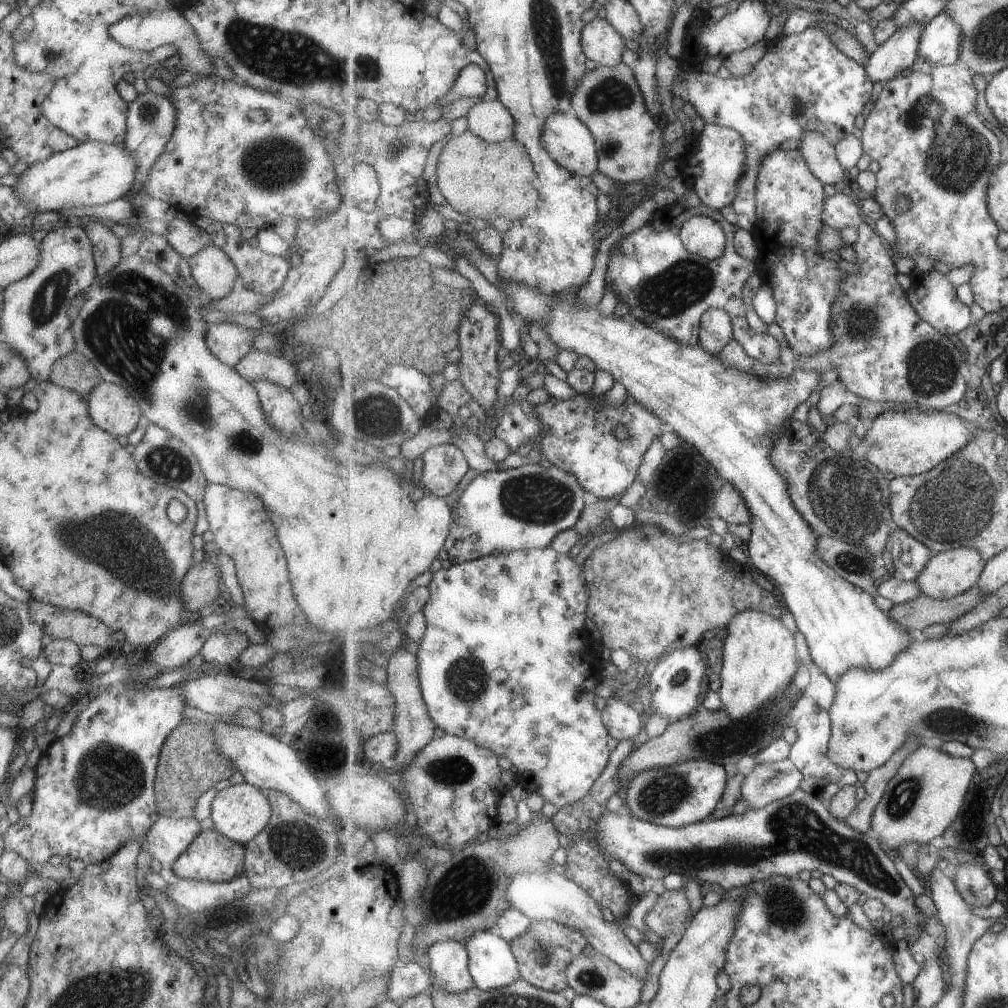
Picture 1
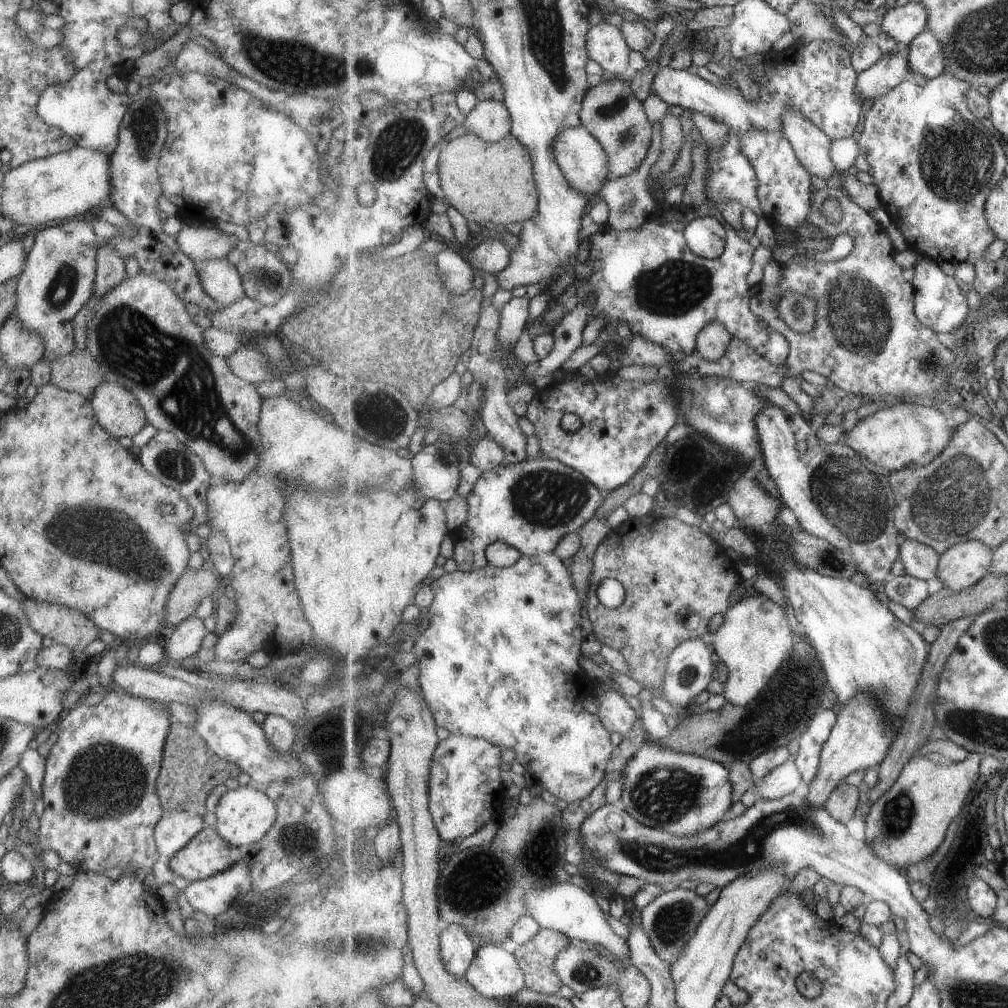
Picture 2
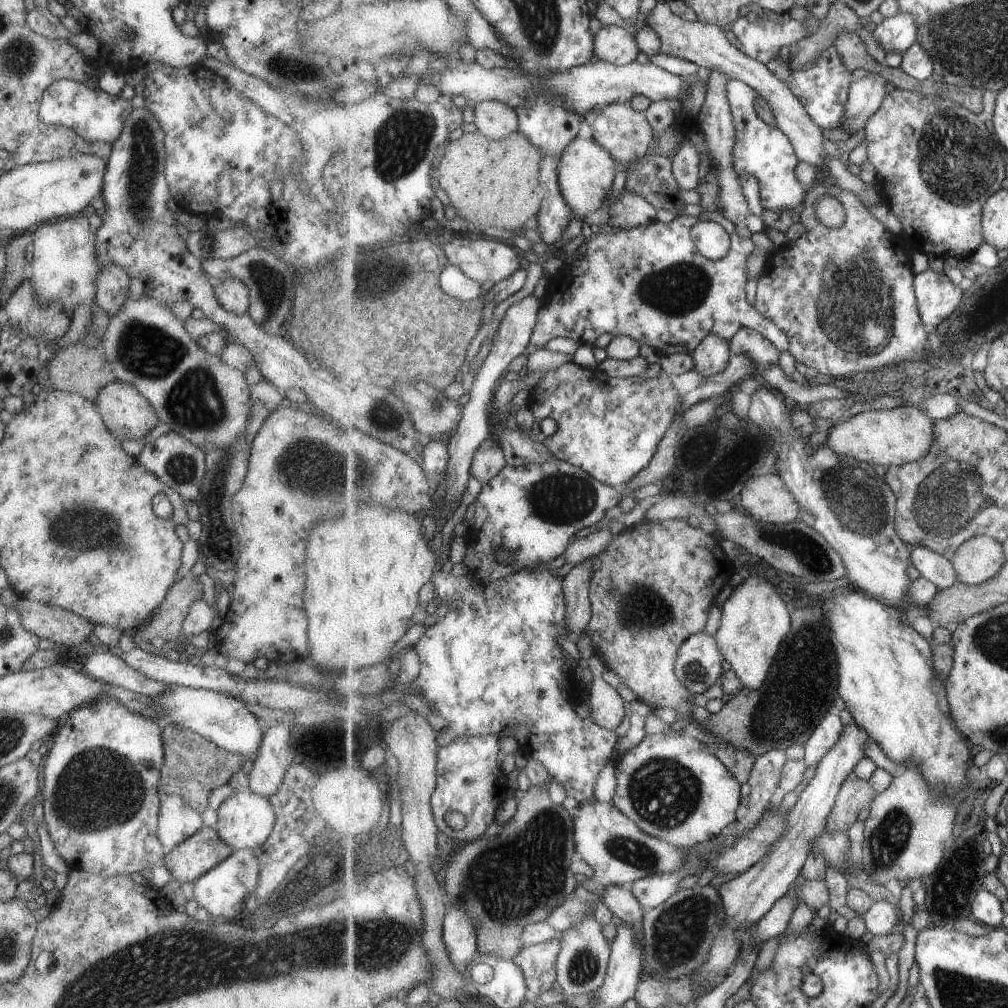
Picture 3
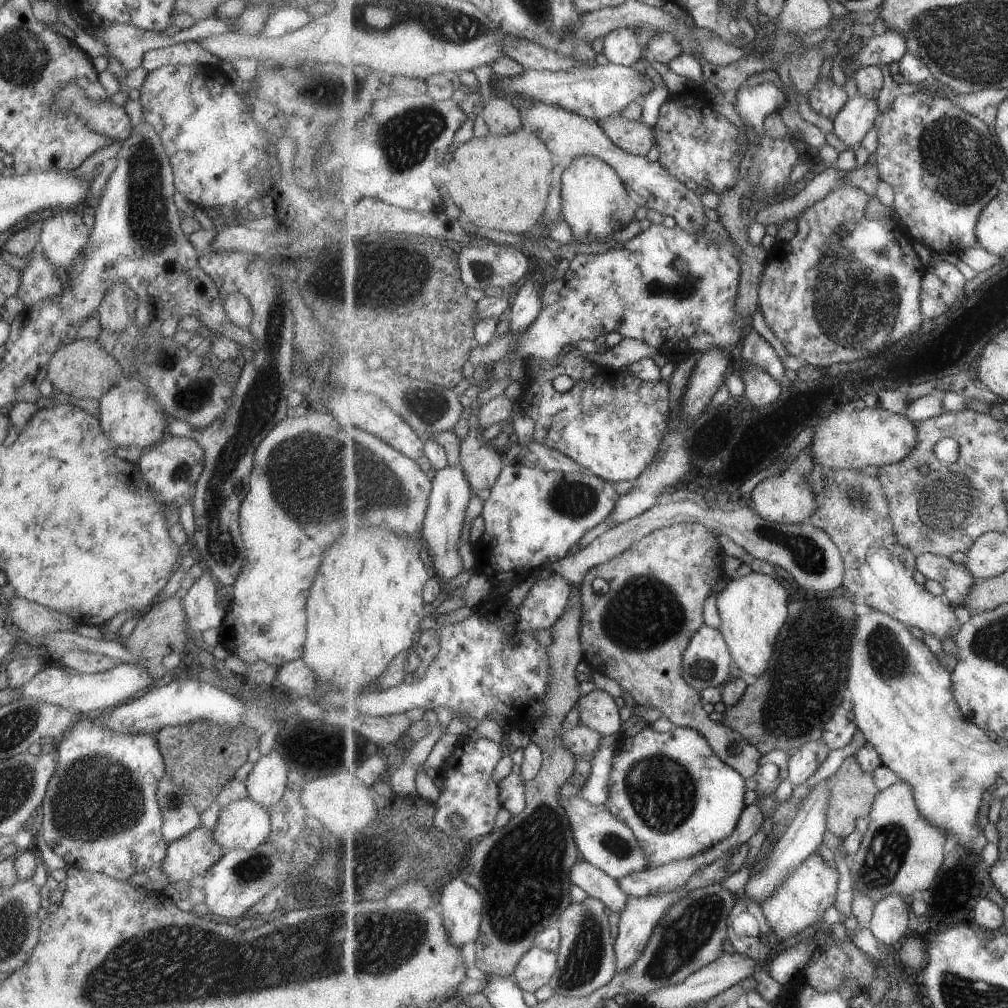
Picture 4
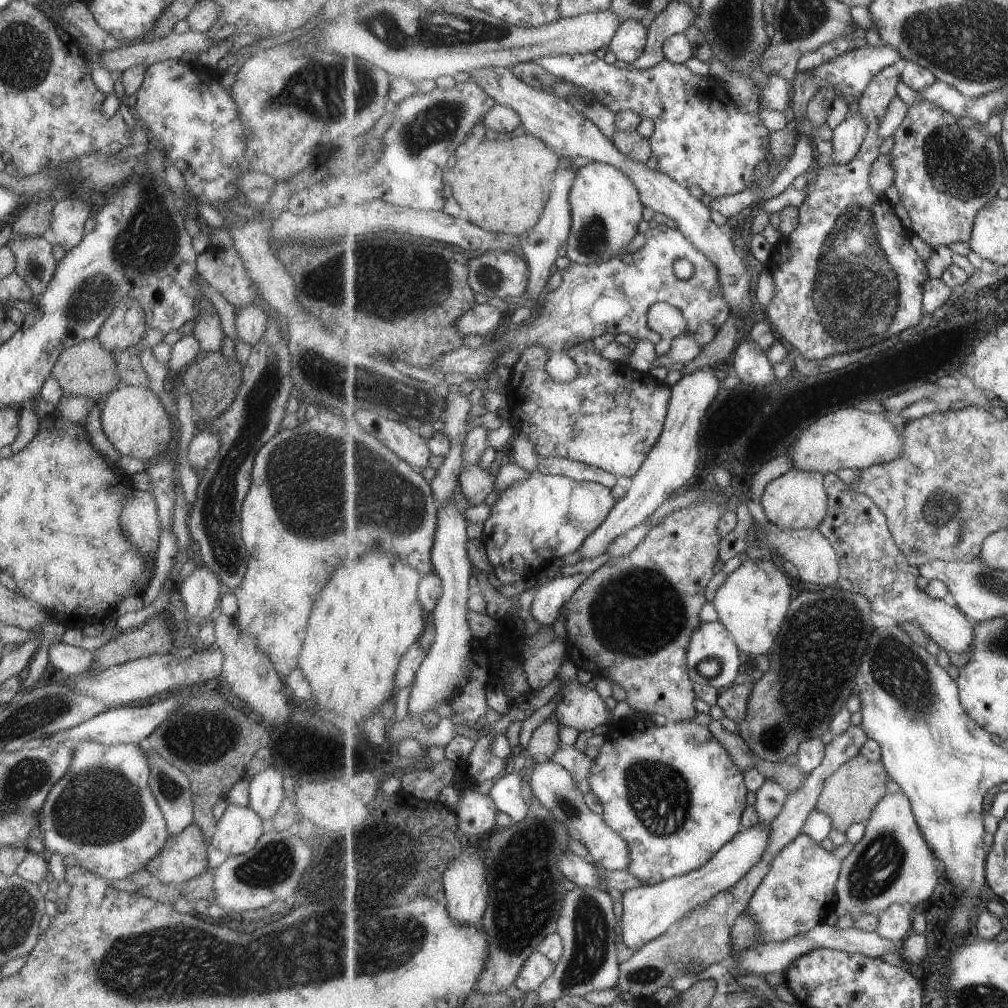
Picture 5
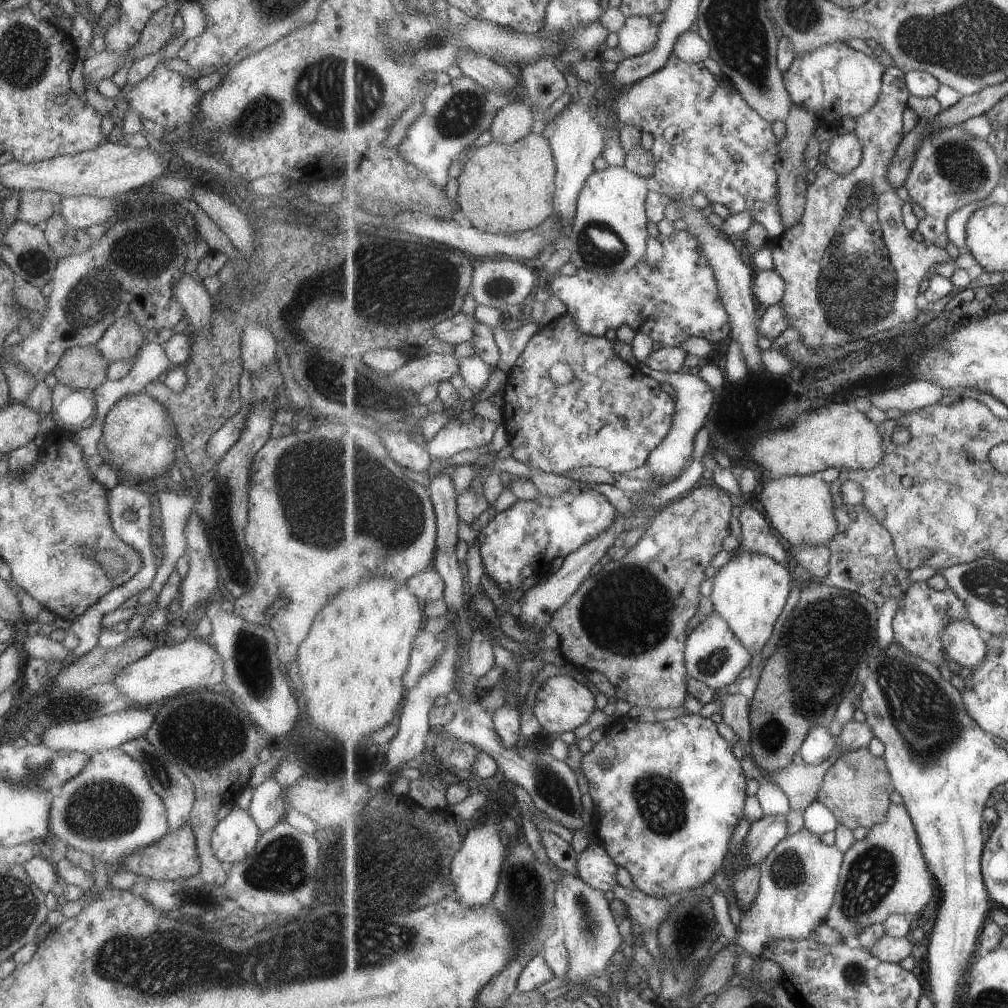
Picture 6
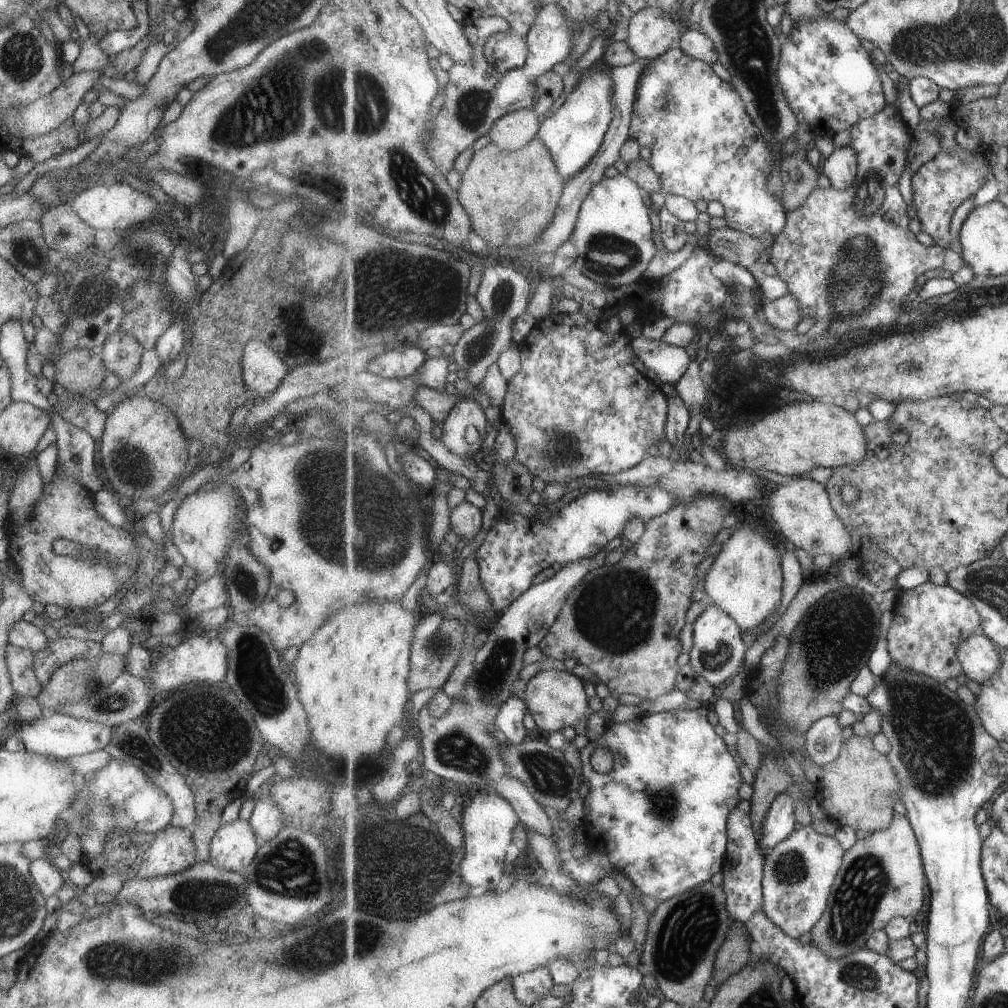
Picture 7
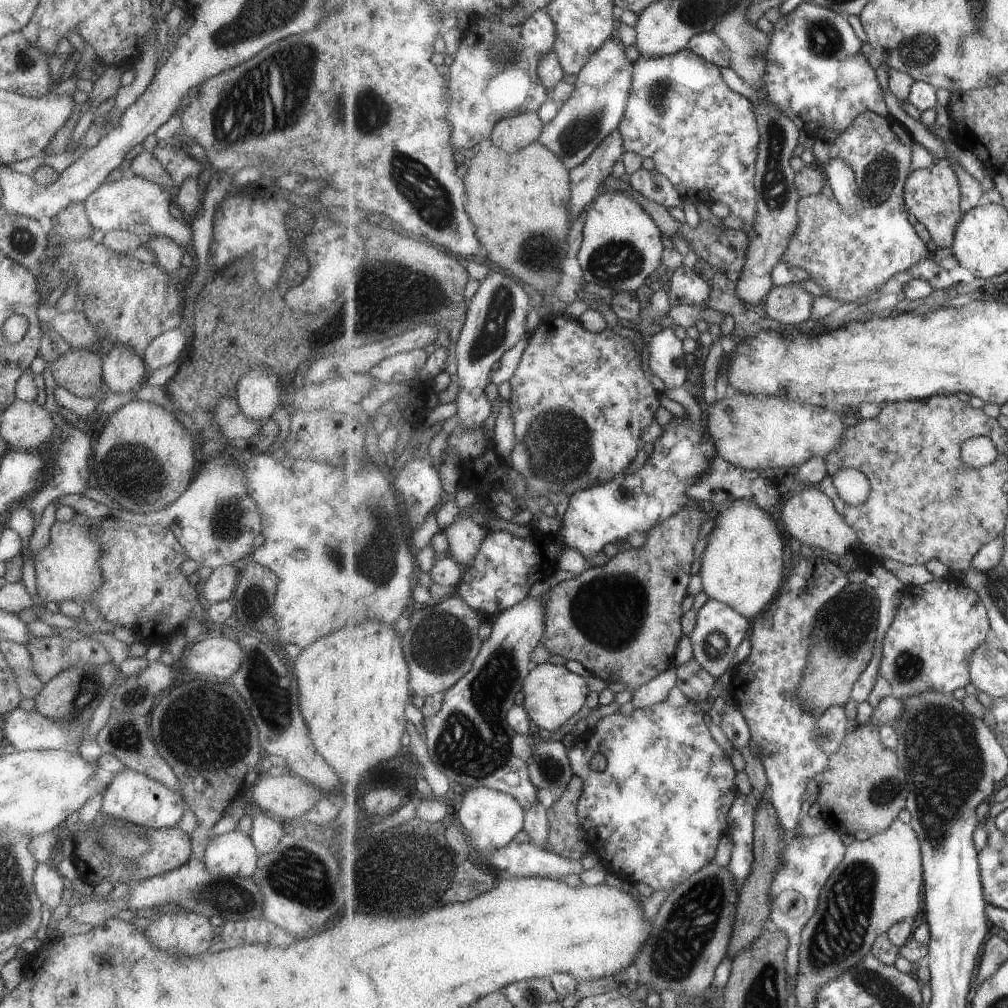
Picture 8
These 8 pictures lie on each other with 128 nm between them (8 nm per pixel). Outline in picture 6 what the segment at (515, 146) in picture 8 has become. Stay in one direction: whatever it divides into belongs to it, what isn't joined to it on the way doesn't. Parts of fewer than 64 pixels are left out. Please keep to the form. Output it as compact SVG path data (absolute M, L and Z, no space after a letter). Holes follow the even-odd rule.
M512 102L497 115L491 129L495 140L504 143L518 143L528 137L536 120L531 106Z

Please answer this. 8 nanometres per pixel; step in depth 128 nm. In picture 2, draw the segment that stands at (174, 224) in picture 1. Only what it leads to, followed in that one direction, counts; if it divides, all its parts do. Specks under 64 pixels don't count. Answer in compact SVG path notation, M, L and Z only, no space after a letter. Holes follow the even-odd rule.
M186 226L174 236L181 251L193 261L199 263L213 258L227 258L228 252L238 246L240 240L236 235L228 234L215 227Z

